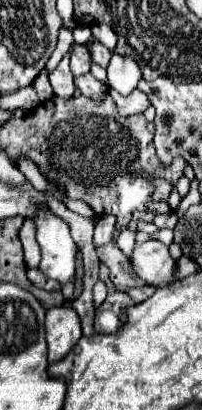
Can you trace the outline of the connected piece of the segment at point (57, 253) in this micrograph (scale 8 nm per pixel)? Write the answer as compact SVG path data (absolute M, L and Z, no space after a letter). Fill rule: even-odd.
M40 206L34 214L36 224L36 240L42 250L42 262L40 270L52 278L64 284L76 284L78 272L76 272L76 256L78 248L74 240L70 238L70 226L56 214L52 214L48 208Z

